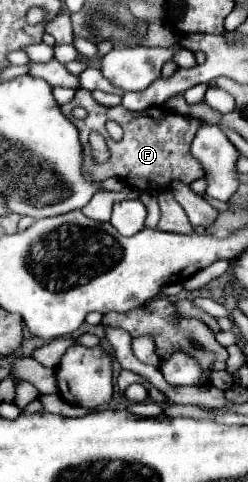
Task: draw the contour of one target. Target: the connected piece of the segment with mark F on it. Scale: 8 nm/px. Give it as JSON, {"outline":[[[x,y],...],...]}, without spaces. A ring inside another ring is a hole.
{"outline":[[[77,89],[75,97],[69,103],[59,105],[59,109],[79,129],[79,141],[83,145],[83,175],[89,181],[93,181],[93,171],[95,171],[95,181],[103,181],[107,177],[125,177],[123,181],[127,181],[127,185],[131,185],[131,187],[137,187],[137,191],[157,191],[157,189],[167,189],[173,181],[181,181],[181,183],[189,185],[195,179],[201,179],[205,175],[203,167],[199,165],[199,161],[195,161],[195,157],[189,151],[191,141],[193,141],[199,125],[203,123],[197,117],[177,115],[165,107],[149,107],[139,113],[125,111],[121,105],[109,109],[109,107],[103,107],[97,101],[93,101],[91,91],[87,91],[87,89]],[[73,107],[83,107],[87,111],[87,117],[83,121],[79,121],[75,117],[71,119]],[[107,121],[117,121],[123,127],[125,133],[123,133],[121,141],[113,141],[109,137],[109,133],[105,129]],[[91,131],[97,131],[99,135],[103,135],[103,139],[107,141],[107,147],[111,151],[111,159],[103,165],[97,165],[91,157],[91,149],[87,143],[87,137]]]}

